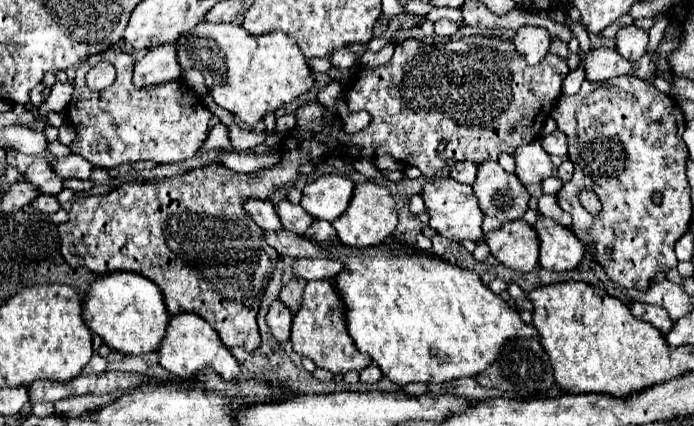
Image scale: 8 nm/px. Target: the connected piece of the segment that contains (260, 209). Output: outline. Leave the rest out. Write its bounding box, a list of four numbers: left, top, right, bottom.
[244,200,284,230]

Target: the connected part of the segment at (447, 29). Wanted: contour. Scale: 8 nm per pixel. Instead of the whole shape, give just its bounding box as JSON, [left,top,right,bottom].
[434,18,460,36]

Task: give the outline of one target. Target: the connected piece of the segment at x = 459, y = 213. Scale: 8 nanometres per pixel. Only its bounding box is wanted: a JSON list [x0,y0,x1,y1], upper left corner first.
[422,178,484,242]

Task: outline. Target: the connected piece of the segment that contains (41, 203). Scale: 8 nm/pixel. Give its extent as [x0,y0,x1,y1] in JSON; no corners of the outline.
[32,196,60,212]

